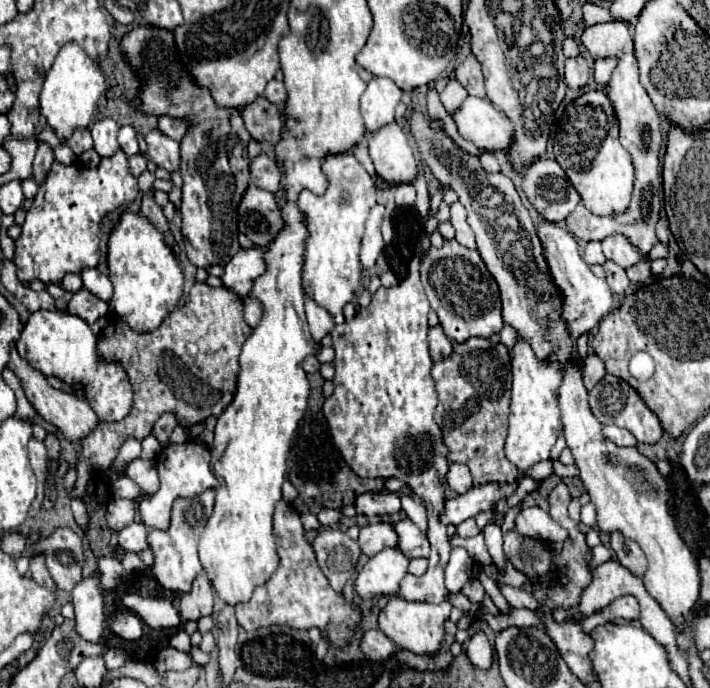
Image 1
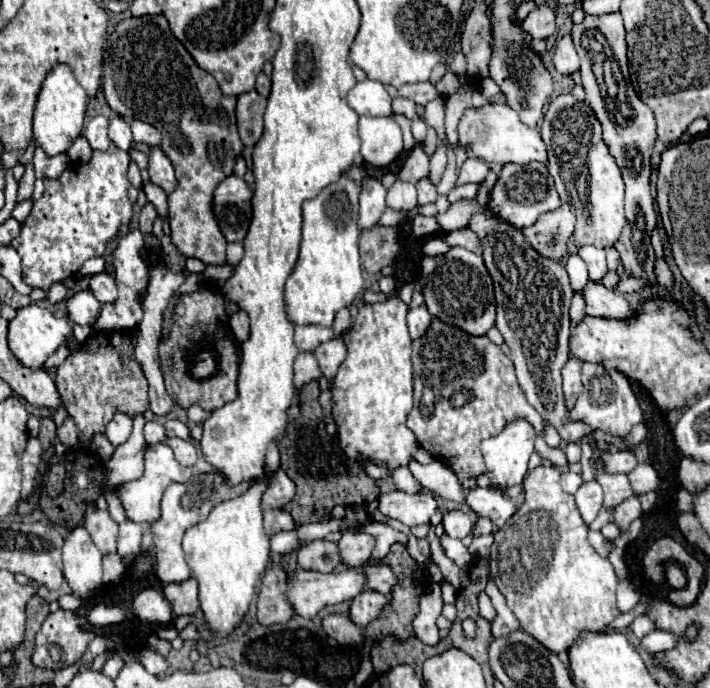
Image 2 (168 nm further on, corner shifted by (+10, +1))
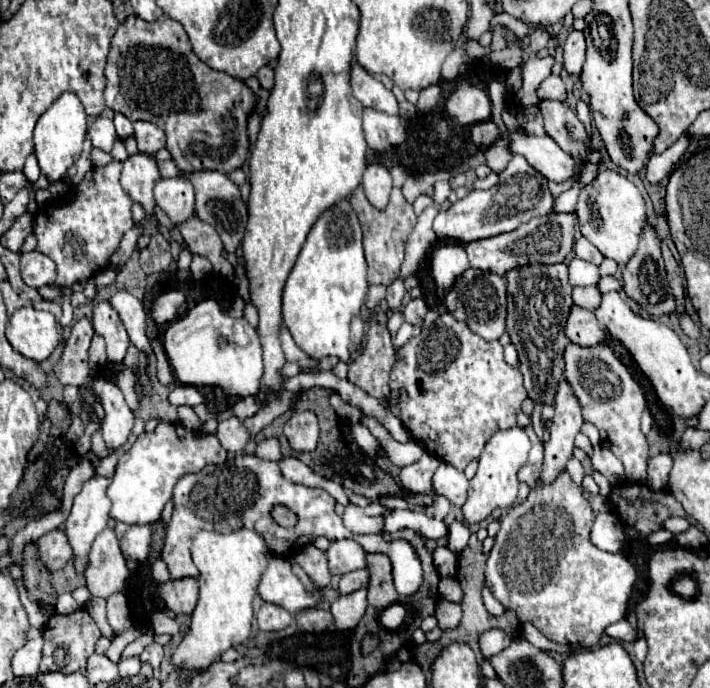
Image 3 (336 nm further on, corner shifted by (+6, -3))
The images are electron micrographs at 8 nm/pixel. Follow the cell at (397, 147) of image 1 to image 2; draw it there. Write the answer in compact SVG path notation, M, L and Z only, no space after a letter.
M360 116L358 132L362 140L362 158L372 166L388 166L402 152L402 132L390 116Z

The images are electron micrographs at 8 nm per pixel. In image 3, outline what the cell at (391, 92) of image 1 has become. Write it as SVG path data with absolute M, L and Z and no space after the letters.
M358 64L352 66L350 84L352 84L354 98L364 108L374 108L384 114L398 116L398 102L396 102L392 90L388 90L380 80L370 76L362 66L358 66Z

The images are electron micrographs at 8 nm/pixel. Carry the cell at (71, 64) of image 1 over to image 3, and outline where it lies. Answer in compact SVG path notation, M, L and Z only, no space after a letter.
M74 92L60 94L54 104L38 118L34 128L34 154L38 156L40 172L48 176L50 182L62 180L66 176L66 170L76 162L76 158L82 154L86 138L86 112L80 102L80 98Z

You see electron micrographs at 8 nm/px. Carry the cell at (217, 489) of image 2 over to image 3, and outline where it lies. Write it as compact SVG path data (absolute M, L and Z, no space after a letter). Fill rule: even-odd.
M230 456L220 466L206 466L196 474L184 474L174 486L174 514L166 528L166 540L162 548L162 560L166 562L170 576L178 578L198 578L198 570L190 558L190 542L192 536L200 530L216 530L230 532L236 528L250 528L262 534L268 540L270 550L276 556L282 556L290 550L302 548L304 544L314 542L318 536L326 536L330 540L350 538L364 546L368 554L388 552L388 544L382 534L354 534L344 524L342 518L334 512L336 500L322 488L308 488L302 484L294 484L286 480L276 462L266 462L258 456ZM274 504L282 504L298 514L298 524L294 528L278 526L270 510Z

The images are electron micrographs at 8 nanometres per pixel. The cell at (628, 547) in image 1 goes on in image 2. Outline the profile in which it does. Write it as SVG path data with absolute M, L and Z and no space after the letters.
M630 496L630 498L626 498L622 504L616 506L614 522L616 522L620 528L626 530L626 528L632 524L632 520L636 520L640 514L642 514L640 500L638 500L636 496Z

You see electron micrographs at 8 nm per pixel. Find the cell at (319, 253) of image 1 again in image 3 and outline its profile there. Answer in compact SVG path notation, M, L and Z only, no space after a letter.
M348 198L340 200L332 208L324 210L322 216L312 226L298 260L286 280L282 296L282 316L284 324L290 330L294 342L312 358L336 356L340 360L350 360L350 320L360 314L360 308L368 294L366 280L366 258L362 248L362 228L360 220Z

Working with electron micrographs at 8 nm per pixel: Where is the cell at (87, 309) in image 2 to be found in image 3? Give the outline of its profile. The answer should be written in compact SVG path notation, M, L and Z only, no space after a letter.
M96 302L92 308L92 314L90 314L90 322L94 326L94 332L106 340L108 360L122 362L126 348L130 344L130 338L124 330L120 316L110 306L110 302Z

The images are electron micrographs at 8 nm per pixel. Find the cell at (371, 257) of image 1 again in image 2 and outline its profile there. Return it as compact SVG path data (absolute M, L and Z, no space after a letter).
M364 178L362 180L362 190L360 190L360 230L372 228L378 224L382 212L388 208L386 206L386 188L382 186L380 180L376 178Z

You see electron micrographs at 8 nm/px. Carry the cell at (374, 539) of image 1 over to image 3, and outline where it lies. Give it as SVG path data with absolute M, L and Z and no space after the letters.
M334 540L332 546L326 550L326 556L332 574L346 574L366 566L366 552L354 540Z

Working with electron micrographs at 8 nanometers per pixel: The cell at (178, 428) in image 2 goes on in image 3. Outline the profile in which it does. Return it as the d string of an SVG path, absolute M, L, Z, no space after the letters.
M160 422L154 432L144 432L132 448L120 458L116 474L108 486L112 500L110 516L124 524L154 524L160 520L164 506L172 498L176 480L190 472L200 472L208 464L224 464L226 452L216 436L198 434L182 424Z

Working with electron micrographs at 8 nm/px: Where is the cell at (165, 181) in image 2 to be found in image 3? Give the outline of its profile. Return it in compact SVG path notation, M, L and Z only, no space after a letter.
M182 176L160 178L154 186L154 198L172 224L180 224L188 220L188 216L194 216L194 186Z

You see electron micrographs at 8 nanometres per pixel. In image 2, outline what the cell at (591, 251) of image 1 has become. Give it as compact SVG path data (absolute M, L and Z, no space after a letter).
M562 94L548 104L540 132L548 146L548 170L554 178L560 200L568 202L576 216L576 246L592 244L604 250L612 248L626 224L624 182L620 168L602 140L598 118L586 102L578 102L572 94Z

